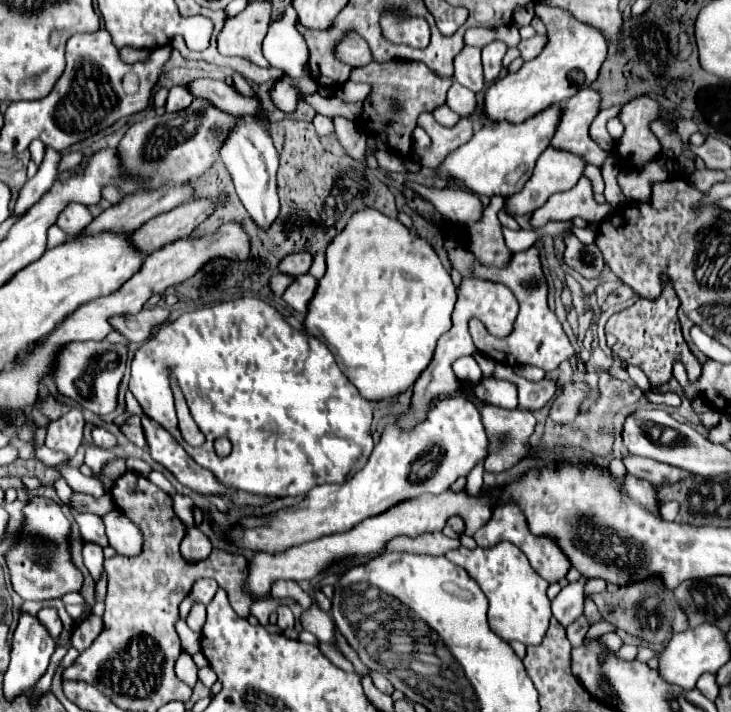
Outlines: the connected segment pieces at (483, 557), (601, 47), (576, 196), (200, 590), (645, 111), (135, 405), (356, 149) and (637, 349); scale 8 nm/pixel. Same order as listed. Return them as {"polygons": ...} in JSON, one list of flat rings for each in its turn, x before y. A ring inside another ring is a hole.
{"polygons":[[[502,541,490,549,458,547,448,551,446,559,454,565,464,567,472,575,472,579,476,579,490,601,488,625,498,637,508,643,520,641,524,645,538,645,540,639,544,639,544,631,548,629,548,621,552,617,550,599,546,597,548,581,536,575,526,555,516,545,512,545,510,541]],[[536,3,534,7,536,17,546,25,548,43,544,45,542,53,524,63,518,73,508,73,506,77,492,83,486,91,486,103,484,103,484,119,508,119,510,123,522,123,524,119,530,119,532,115,538,115,548,105,558,105,568,101,572,95,576,95,578,87,574,87,568,79,568,73,572,69,584,71,586,81,584,87,590,87,600,71,600,65,606,59,608,43,600,29,590,27,576,17,572,17,568,11,550,7,544,3]],[[584,177,580,179,580,183,572,189,572,191,564,191,564,193,556,193,552,195,546,205,538,207,532,215,530,215,530,225,534,229,546,225,548,221,554,221,554,219,564,219,568,217,564,211,570,211,570,219,574,217,580,217,588,223,592,221,602,221,608,211,610,211,610,205,598,205,594,201,594,193,592,193,592,185,590,181]],[[200,579,200,581,196,581,194,587,192,587,192,591,186,595,186,599,180,605,180,617,186,619,188,611,192,609,192,605,196,601,208,605,212,601,212,597,216,595,216,591,218,591,218,583,216,581,212,581,212,579]],[[634,99,624,105,620,121,626,131,622,139,616,141,616,149,626,169,640,169,648,159,652,159,652,155,660,153,660,143,648,127,654,119,664,119,658,115,658,109,658,103,652,99]],[[130,390,126,392,125,403,126,411,114,420,114,424,116,425,122,423,122,421,125,421,128,417,132,415,141,417,144,414,142,408,140,407,140,404]],[[334,117,334,127,336,127,336,135,342,143,342,147,348,151,350,157,354,159,364,159,364,133,358,129,358,125,354,121,348,121,346,117]],[[662,277,662,295,658,299,638,299,628,309,622,309,614,313,606,323,606,333,612,333,616,337,616,343,612,345,612,353,626,359,630,365,640,367,652,387,666,385,672,377,672,363,674,359,684,359,686,367,692,367,692,383,702,373,702,363,692,355,690,347,686,345,678,321,678,307,680,299,676,291,672,289,670,279]]]}

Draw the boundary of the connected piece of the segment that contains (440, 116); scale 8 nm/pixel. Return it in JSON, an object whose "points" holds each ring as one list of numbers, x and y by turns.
{"points":[[448,105,438,107,438,109,434,111,434,117,436,117,436,121,438,121,440,125,444,125,444,127,452,127,452,125,456,125,456,123,460,121,460,115,454,113]]}

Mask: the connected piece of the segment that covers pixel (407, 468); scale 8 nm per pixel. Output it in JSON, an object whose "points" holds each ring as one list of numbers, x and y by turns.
{"points":[[466,397,436,399,426,419,412,429,402,429,398,423,390,423,368,463,342,485,328,483,314,487,306,501,292,509,272,513,270,517,240,519,238,527,232,531,234,543,256,551,284,551,296,543,350,531,364,519,376,517,398,503,426,493,444,493,458,477,468,477,478,461,488,457,488,447,490,439,474,401]]}

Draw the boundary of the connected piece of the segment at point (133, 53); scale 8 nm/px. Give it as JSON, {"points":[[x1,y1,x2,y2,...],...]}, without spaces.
{"points":[[124,47,124,51,120,51,122,59,126,63,134,63,134,61,140,61,140,59,146,59,148,57,148,51,140,51,140,49,128,49]]}

